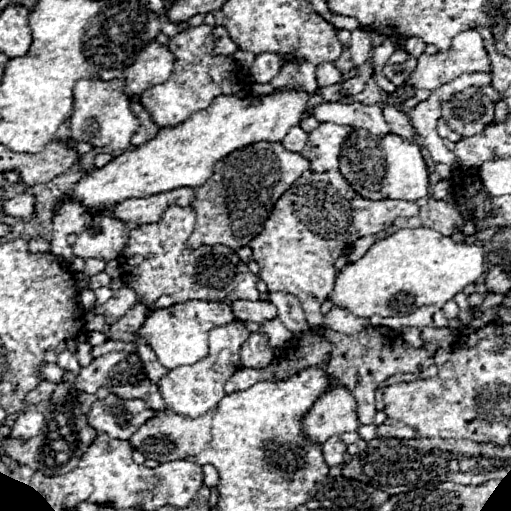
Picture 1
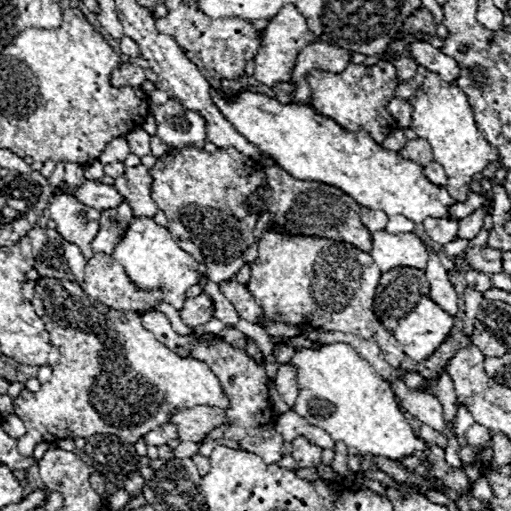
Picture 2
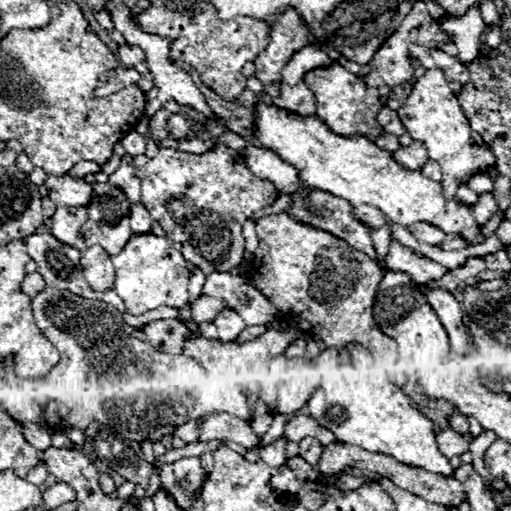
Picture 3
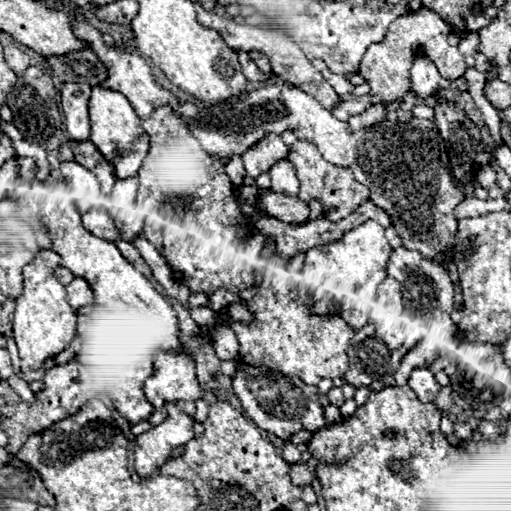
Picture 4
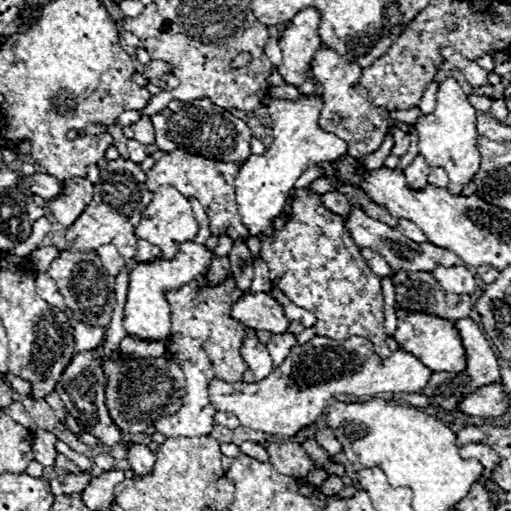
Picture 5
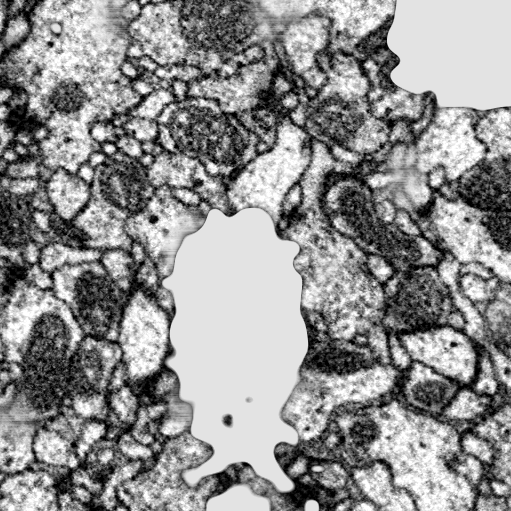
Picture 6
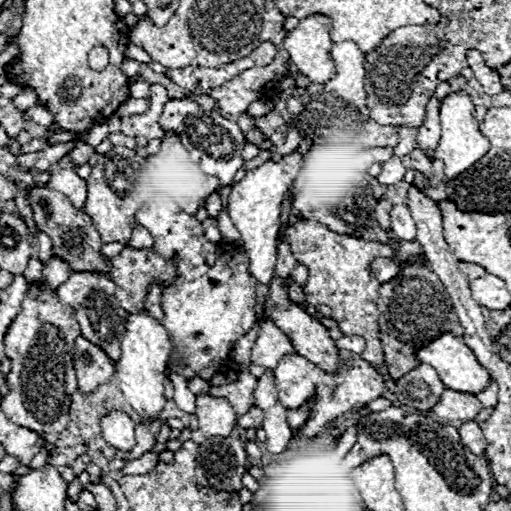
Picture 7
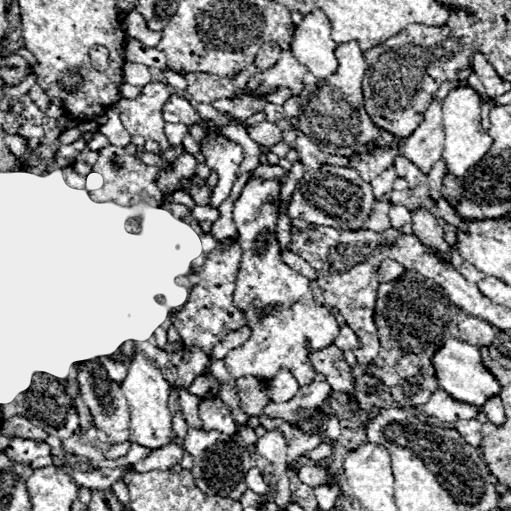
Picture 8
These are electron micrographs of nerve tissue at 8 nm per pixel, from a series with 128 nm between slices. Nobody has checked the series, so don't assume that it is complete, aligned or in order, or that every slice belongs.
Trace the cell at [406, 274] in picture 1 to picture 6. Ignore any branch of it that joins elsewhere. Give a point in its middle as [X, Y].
[426, 459]

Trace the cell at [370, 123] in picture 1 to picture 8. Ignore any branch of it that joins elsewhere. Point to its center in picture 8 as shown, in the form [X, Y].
[494, 408]

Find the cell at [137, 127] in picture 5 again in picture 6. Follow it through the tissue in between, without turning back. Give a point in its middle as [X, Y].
[142, 130]

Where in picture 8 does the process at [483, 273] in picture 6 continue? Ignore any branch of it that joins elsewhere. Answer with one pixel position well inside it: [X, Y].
[468, 271]

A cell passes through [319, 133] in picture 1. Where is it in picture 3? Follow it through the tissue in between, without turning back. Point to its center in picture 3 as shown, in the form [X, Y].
[402, 260]

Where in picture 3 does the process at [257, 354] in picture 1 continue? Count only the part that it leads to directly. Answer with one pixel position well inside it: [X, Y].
[207, 308]

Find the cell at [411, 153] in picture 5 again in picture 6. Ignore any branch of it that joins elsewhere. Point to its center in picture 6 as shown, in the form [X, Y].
[376, 180]

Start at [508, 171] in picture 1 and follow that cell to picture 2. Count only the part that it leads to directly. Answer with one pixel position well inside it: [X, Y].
[464, 422]

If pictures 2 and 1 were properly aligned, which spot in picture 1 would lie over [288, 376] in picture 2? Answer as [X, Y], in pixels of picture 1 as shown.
[371, 303]

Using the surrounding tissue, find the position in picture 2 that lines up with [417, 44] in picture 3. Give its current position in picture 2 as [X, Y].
[423, 44]

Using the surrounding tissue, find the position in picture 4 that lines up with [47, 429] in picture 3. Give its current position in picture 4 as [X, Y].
[508, 158]

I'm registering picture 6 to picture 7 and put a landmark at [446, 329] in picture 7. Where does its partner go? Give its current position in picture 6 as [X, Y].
[446, 329]

